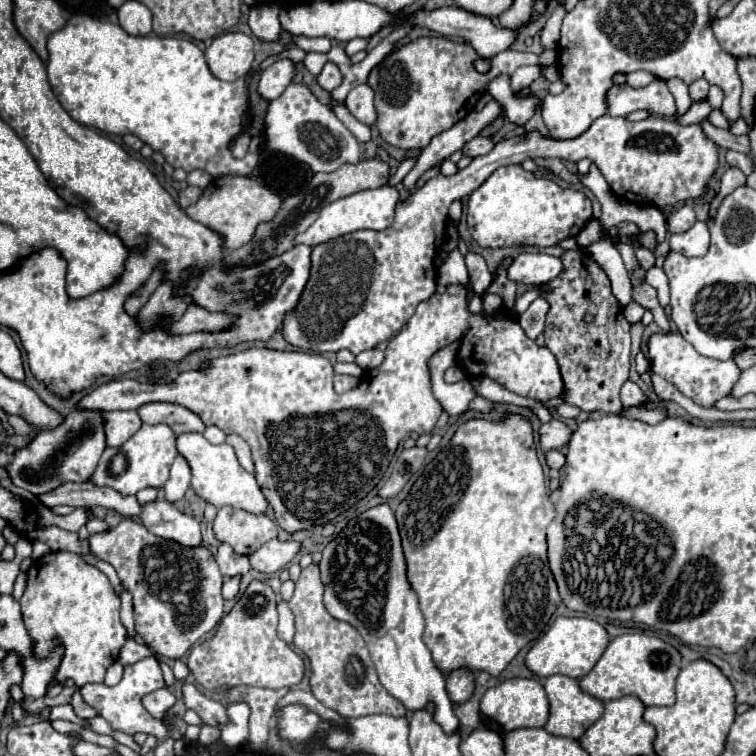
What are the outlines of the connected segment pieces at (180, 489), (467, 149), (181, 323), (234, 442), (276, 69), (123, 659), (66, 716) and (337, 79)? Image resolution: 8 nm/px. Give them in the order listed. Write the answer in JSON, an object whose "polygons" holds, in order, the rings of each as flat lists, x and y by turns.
{"polygons":[[[177,455,175,463,171,467,171,475,169,475,167,483,165,483,165,497,167,497,167,501,171,501,171,503,179,501,185,495,189,483,191,483,189,463,181,455]],[[479,135,479,137,471,139,469,143,465,143,463,153,465,153,465,155,471,155,471,157,479,157,479,155,489,153,493,147,495,147,493,139,489,139,489,137,481,137,481,135]],[[191,305,181,315,181,319,177,319,171,325,171,333,183,335,183,333,195,333,195,331,221,331,221,329,229,327,231,321,233,321,231,315,211,313,211,311,205,311,203,307]],[[227,435,227,443,235,449,235,455,237,455,239,463,241,463,249,473,253,473,253,461,251,461,249,445,247,445,239,435]],[[289,59,277,61,261,73,257,91,265,101,277,99,287,89,291,79,293,79,293,61,289,61]],[[129,639,129,641,123,645,117,661,119,661,121,665,131,665,131,663,135,663,135,661,147,657,147,655,153,655,153,651,151,651,147,645,139,645,139,643,135,643,133,639]],[[70,703,59,705,52,708,51,714,50,714,50,720,56,720,56,719,62,719,66,721,70,721,73,723,76,723,78,725,83,725,85,723,85,720,79,718,76,713,74,712,74,709]],[[327,63,327,65,323,67,323,71,321,71,321,75,317,77,317,81,319,81,319,85,321,85,325,91,333,91,333,89,337,89,337,87,341,85,343,75,341,75,341,71,337,69,335,63]]]}

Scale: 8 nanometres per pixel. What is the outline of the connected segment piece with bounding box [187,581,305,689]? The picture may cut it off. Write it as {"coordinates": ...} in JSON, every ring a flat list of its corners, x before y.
{"coordinates":[[251,581,235,607,223,617,215,635,191,649,187,661,189,671,205,689,233,685,281,689,301,683,305,677,305,661,289,643,279,639,275,605,277,601,273,589,263,581]]}

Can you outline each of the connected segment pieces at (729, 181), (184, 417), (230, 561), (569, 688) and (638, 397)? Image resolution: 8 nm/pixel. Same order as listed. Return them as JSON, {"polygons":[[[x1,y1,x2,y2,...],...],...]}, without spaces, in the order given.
{"polygons":[[[731,167,729,171,723,173,723,177,721,177,721,191,719,191,719,193,715,195,715,199,711,201,709,219,715,219,715,217,717,217,717,209,719,209,721,201,723,201,729,193,733,193,737,187,741,187,741,185,745,185,745,175,743,175,737,167]],[[145,403,143,407,137,409,137,413,139,413,143,423,149,423,149,425,165,423,177,435,189,433,189,431,197,431,197,433,205,431,203,421,193,411,189,411,183,405,175,405,175,403]],[[221,543,219,545,219,551,215,555,217,563,219,563,219,569,223,575,229,575,229,577,235,577,235,575,245,575,251,565,249,565,249,559,243,557,243,555,237,555,229,543]],[[551,675,545,681,545,691,551,707,545,731,551,735,579,739,603,715,603,703,581,691,577,679]],[[627,381,621,387,621,401,625,407,639,407,639,405,647,405,649,397,639,389,639,385,635,385,633,381]]]}

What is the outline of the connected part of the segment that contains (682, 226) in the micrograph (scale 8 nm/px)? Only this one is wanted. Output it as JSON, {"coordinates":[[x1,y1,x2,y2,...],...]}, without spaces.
{"coordinates":[[683,205,671,213,671,217,667,219,667,229,669,233,685,233,693,227,693,223,695,223,695,211]]}

